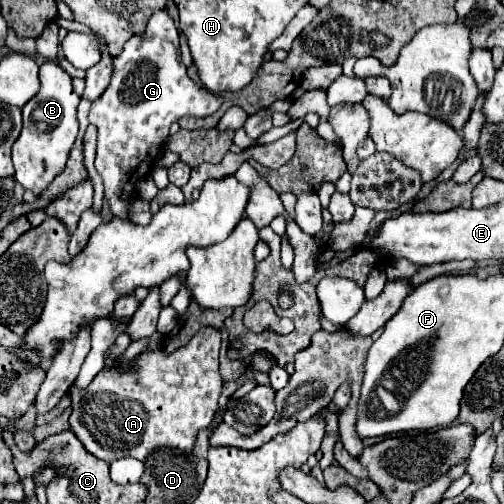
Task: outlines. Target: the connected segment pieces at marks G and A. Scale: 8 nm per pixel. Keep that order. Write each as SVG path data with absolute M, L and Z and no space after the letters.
M166 9L154 11L146 31L128 39L122 53L114 59L112 81L90 109L90 123L98 129L96 171L104 181L104 197L108 199L112 217L130 221L130 205L138 197L136 185L142 177L150 175L154 163L160 159L170 125L184 115L208 117L222 103L222 95L210 93L188 77L180 57L180 35L174 19Z
M206 327L200 329L192 341L174 353L166 353L162 347L144 351L130 361L130 367L124 369L126 361L120 361L118 355L108 355L104 361L102 371L92 379L92 383L84 389L70 387L72 399L72 415L70 415L70 429L76 433L80 443L96 457L104 461L116 461L120 457L134 457L144 461L148 453L168 447L180 449L184 453L194 451L194 443L198 431L206 429L214 413L218 411L218 399L222 395L222 375L218 363L218 349L220 349L220 331Z

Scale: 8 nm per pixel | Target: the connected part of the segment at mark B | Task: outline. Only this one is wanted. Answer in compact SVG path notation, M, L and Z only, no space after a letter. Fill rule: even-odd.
M46 61L40 67L40 93L32 97L22 109L24 127L12 147L12 161L16 169L14 179L24 189L30 189L36 197L40 197L54 181L54 177L64 171L70 147L78 135L76 107L80 103L80 97L74 93L70 81L70 75L58 63Z

